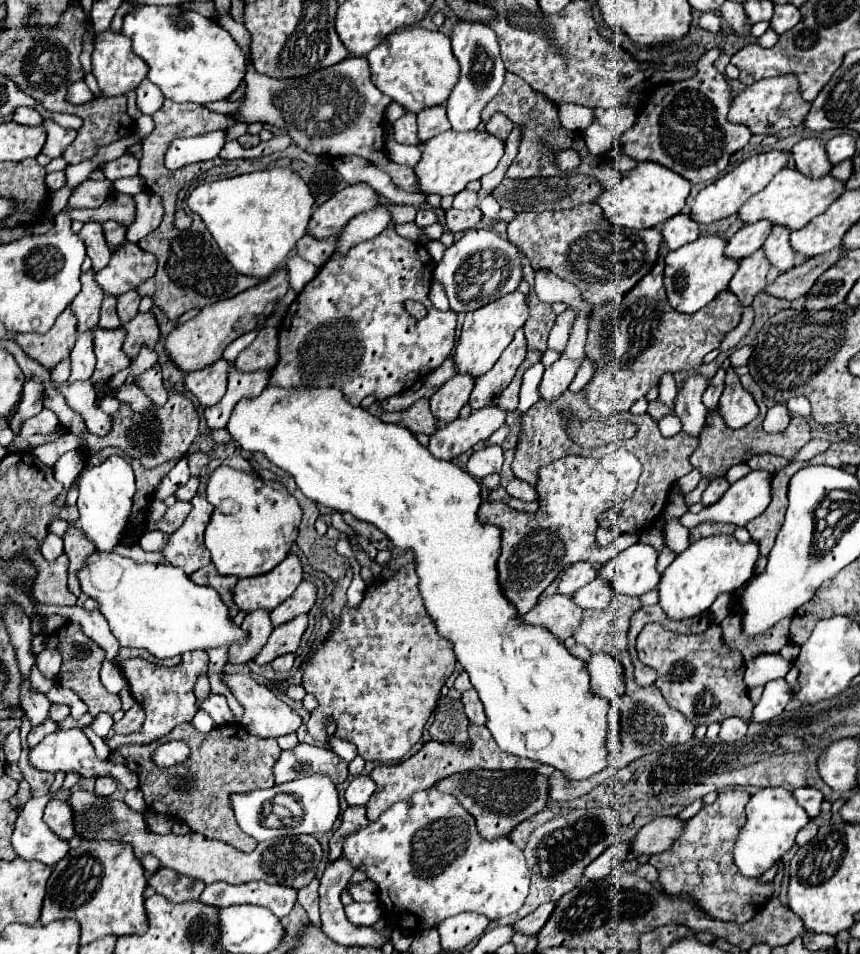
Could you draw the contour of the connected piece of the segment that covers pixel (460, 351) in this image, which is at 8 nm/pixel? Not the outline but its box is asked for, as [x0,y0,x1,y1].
[454,290,530,376]

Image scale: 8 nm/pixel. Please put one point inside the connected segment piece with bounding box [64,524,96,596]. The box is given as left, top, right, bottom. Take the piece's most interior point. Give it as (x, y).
(76, 546)

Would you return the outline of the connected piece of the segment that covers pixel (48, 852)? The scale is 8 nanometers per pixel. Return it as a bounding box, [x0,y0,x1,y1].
[12,796,68,866]

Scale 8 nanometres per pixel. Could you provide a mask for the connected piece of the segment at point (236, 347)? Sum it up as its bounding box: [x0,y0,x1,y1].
[222,332,256,362]

